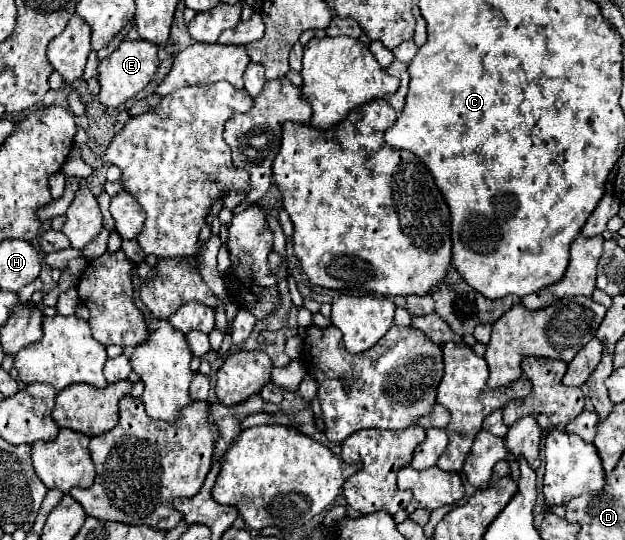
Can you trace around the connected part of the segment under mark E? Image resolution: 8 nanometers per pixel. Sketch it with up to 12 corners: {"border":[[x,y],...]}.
{"border":[[122,41],[98,65],[106,107],[142,91],[158,71],[156,45]]}

